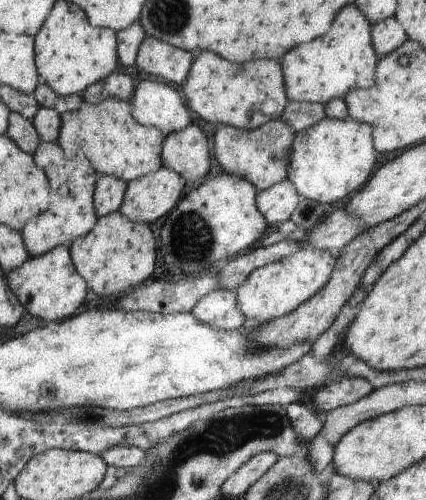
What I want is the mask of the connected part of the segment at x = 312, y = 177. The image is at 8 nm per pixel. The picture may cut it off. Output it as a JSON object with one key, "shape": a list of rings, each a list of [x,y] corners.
{"shape":[[[325,117],[319,123],[298,131],[294,135],[293,151],[290,153],[289,176],[287,179],[293,183],[301,198],[307,198],[322,204],[341,204],[341,199],[348,199],[361,189],[367,180],[374,175],[375,163],[377,163],[377,151],[375,151],[373,126],[352,120],[350,117],[344,120]]]}

